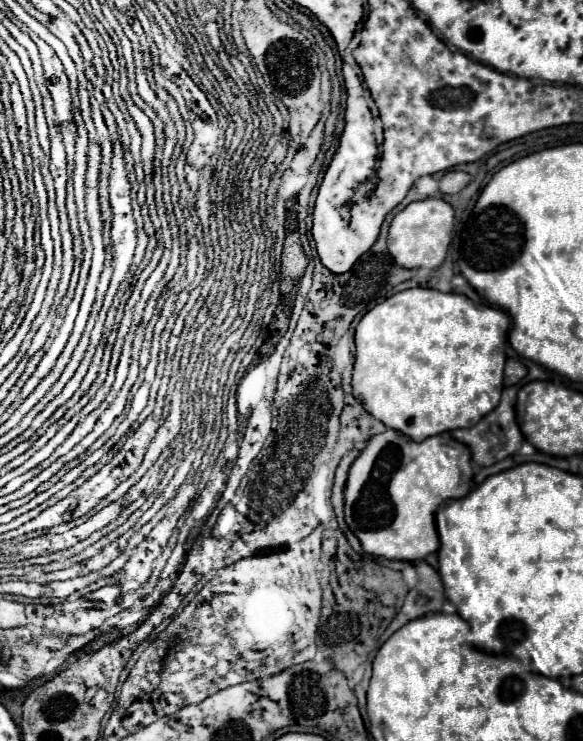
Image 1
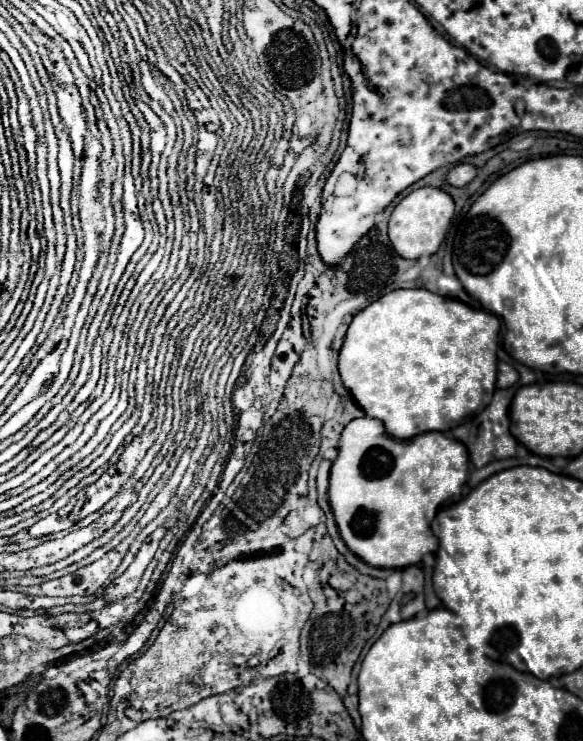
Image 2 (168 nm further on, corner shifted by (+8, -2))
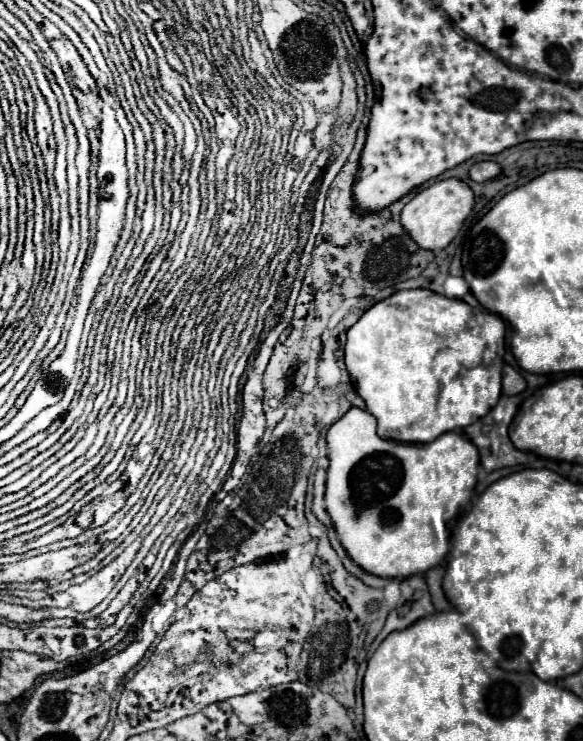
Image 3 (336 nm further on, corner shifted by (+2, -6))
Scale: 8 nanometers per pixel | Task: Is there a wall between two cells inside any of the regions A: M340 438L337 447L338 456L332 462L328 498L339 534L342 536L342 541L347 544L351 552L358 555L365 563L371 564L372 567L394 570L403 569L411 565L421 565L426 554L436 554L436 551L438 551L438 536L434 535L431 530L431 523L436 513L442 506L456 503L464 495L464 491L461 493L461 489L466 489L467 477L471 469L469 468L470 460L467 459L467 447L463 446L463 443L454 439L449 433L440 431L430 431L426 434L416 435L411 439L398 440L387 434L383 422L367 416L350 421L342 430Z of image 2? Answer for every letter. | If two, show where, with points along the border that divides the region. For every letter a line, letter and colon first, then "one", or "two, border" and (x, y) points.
A: one

